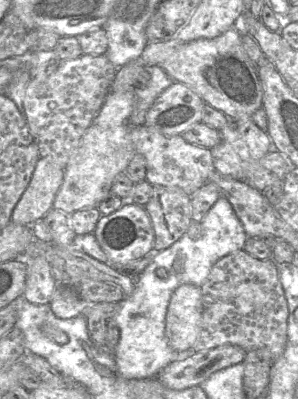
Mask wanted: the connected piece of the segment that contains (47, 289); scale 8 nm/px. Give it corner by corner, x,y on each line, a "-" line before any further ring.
30,256
24,260
27,266
27,277
23,297
33,304
49,304
58,285
52,273
52,266
42,256

